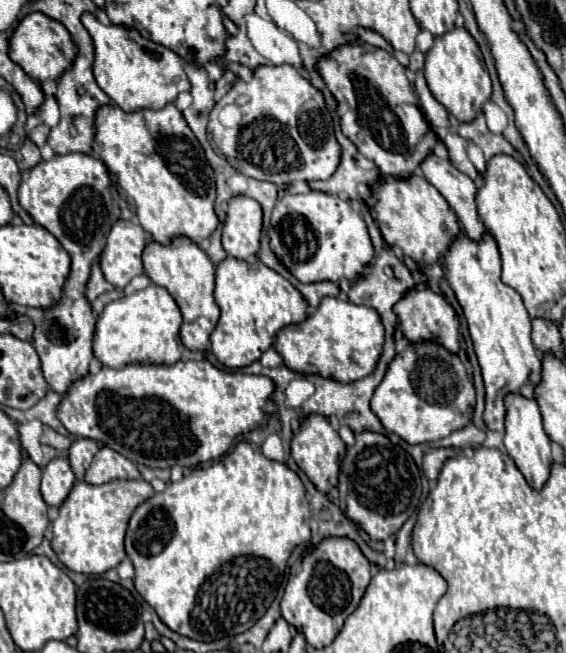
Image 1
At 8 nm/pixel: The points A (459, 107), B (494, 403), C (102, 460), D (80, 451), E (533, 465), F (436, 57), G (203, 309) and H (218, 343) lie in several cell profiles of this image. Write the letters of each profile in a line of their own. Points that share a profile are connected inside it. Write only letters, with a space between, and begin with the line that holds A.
A F
B
C
D
E
G
H

